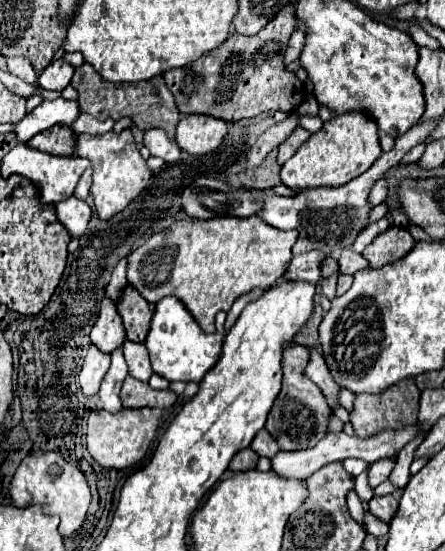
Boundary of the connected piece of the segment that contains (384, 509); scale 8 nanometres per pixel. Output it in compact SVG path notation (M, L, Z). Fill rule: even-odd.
M385 495L385 497L373 497L369 501L369 511L379 517L381 521L389 523L393 519L393 515L397 513L397 507L399 507L399 501L393 497L393 495Z

